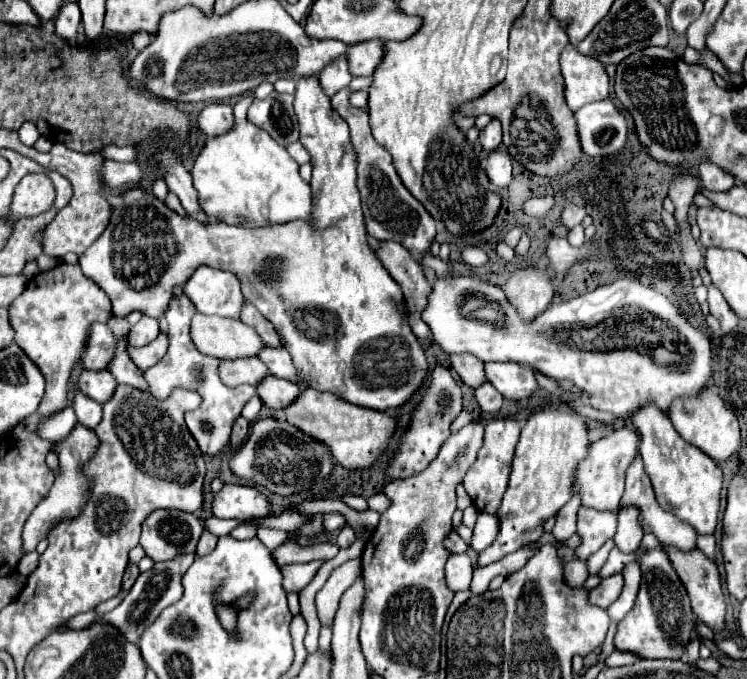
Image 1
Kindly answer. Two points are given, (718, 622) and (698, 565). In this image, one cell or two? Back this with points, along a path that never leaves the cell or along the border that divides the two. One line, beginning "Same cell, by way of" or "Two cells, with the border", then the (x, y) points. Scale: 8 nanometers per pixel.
Same cell, by way of (707, 604), (695, 590)

